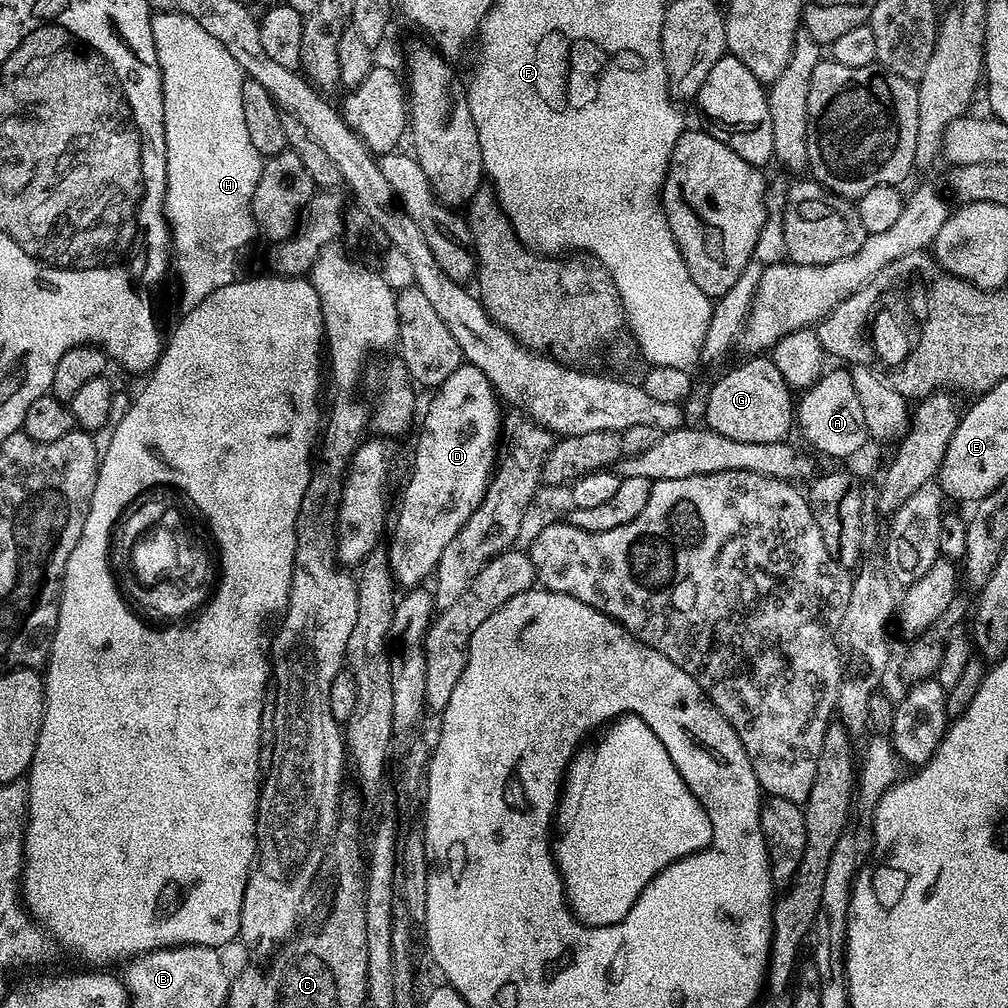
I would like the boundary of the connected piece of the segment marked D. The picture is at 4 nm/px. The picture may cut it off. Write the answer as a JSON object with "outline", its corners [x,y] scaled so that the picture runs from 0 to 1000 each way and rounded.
{"outline":[[[458,363],[438,381],[425,410],[421,413],[421,426],[413,440],[413,453],[409,456],[409,469],[397,496],[397,509],[393,512],[393,525],[389,537],[383,543],[383,555],[389,564],[389,574],[401,585],[410,584],[422,578],[421,573],[432,566],[438,554],[438,546],[446,542],[446,534],[458,526],[466,510],[476,501],[484,477],[488,474],[494,455],[494,424],[497,422],[498,406],[492,402],[494,390],[478,367],[469,363]]]}

